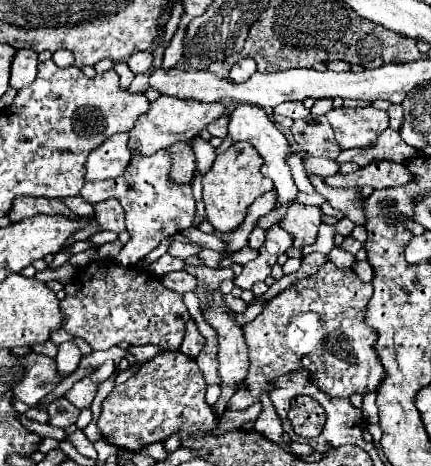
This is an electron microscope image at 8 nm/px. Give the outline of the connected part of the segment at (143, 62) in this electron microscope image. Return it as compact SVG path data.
M135 52L131 58L129 58L129 68L135 72L135 74L141 74L141 72L147 72L153 64L153 54L151 52Z

